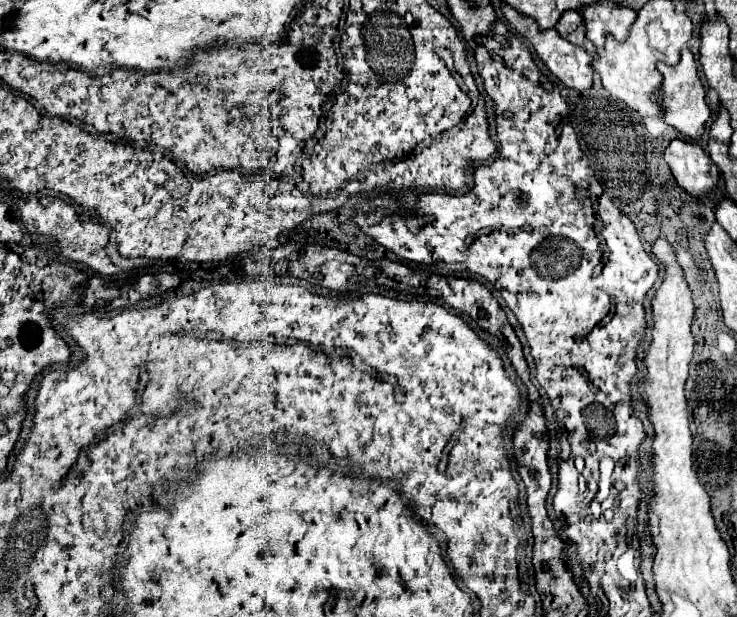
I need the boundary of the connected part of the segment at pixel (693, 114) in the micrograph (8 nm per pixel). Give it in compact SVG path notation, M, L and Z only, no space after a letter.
M684 49L680 63L674 65L674 67L670 67L666 63L660 63L660 73L664 75L664 81L662 81L660 91L656 93L656 99L658 99L658 103L662 105L662 111L664 111L662 119L668 125L672 125L674 129L678 129L684 137L698 139L704 133L704 123L710 117L710 109L708 109L706 99L704 99L706 95L704 95L702 81L698 77L694 55L688 49Z

